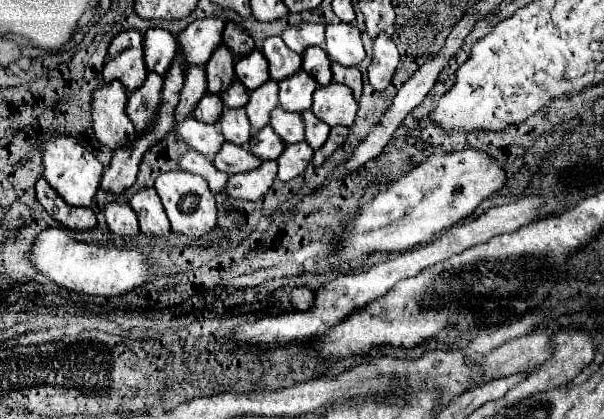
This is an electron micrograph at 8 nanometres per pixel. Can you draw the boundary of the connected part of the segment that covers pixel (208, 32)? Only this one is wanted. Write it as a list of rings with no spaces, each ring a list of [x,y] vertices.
[[[207,17],[193,21],[179,33],[177,43],[185,55],[185,63],[207,63],[211,53],[221,45],[225,21],[221,17]]]

